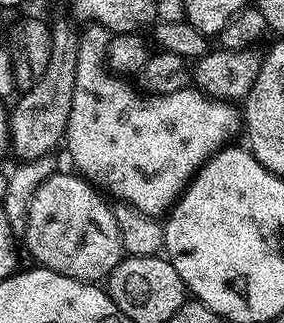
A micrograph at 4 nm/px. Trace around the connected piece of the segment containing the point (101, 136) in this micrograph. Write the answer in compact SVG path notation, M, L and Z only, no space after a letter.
M93 23L80 32L76 87L64 149L70 152L79 174L111 185L123 202L161 218L207 159L223 148L237 129L239 132L240 113L231 102L215 101L196 87L164 97L142 98L133 84L109 72L106 48L111 36L110 30Z

